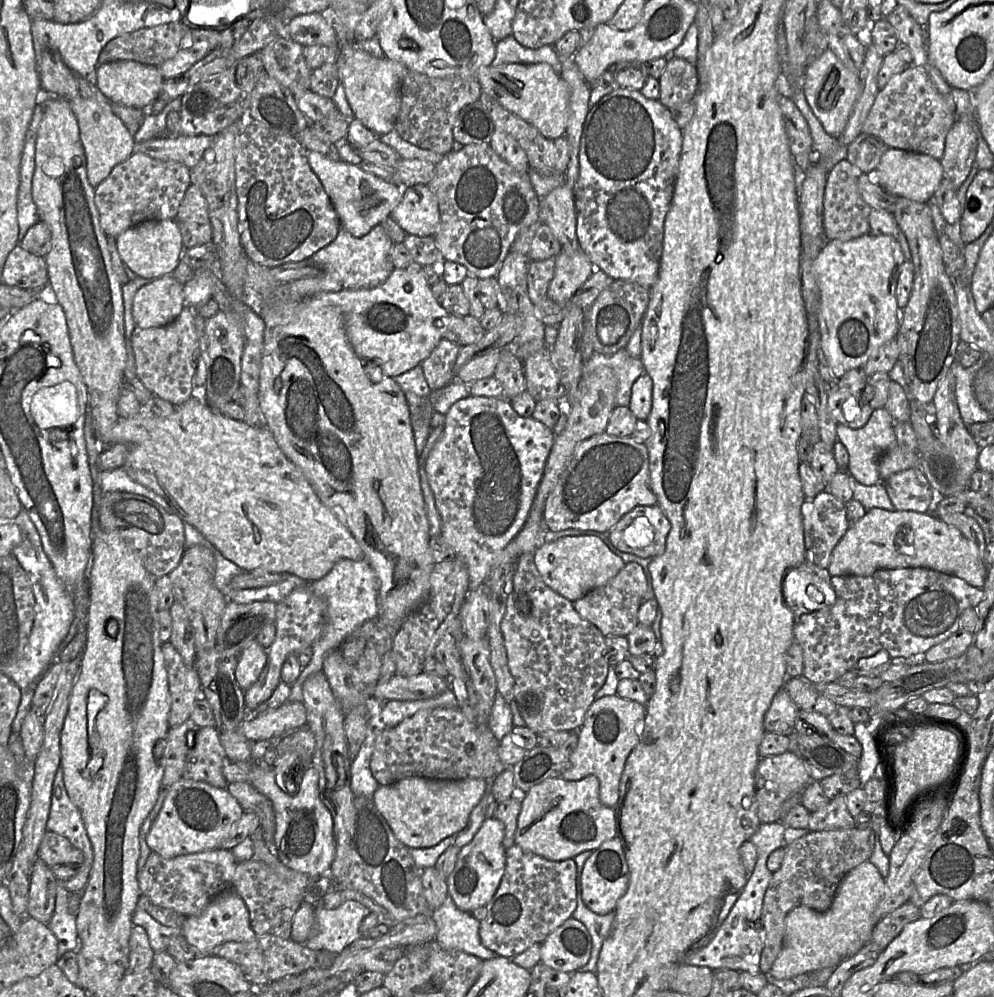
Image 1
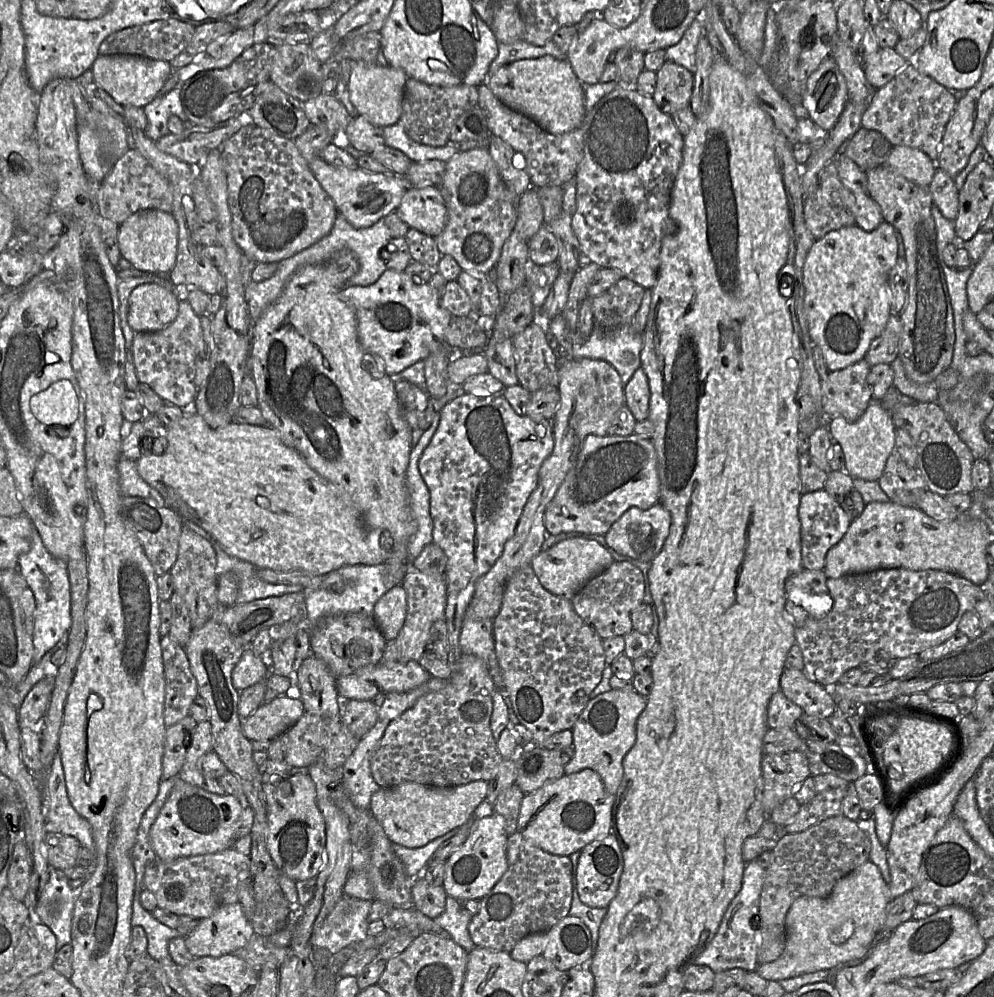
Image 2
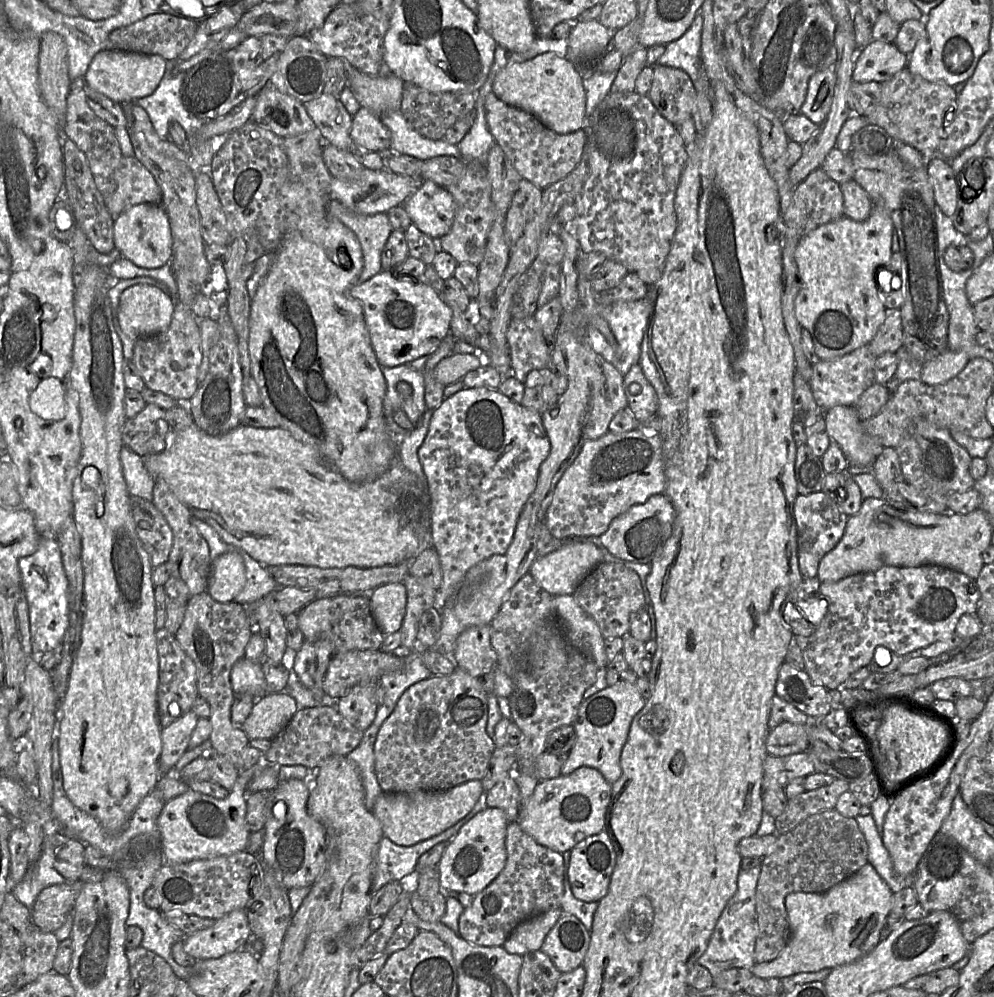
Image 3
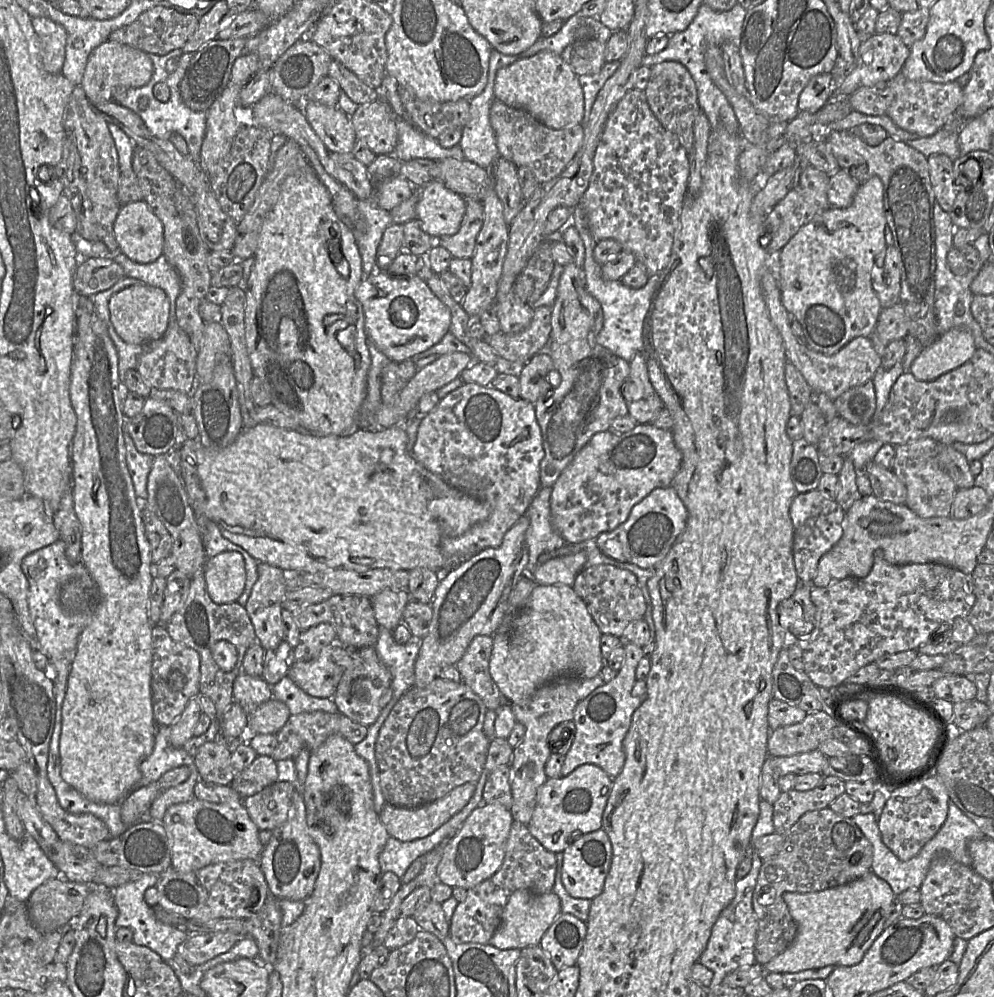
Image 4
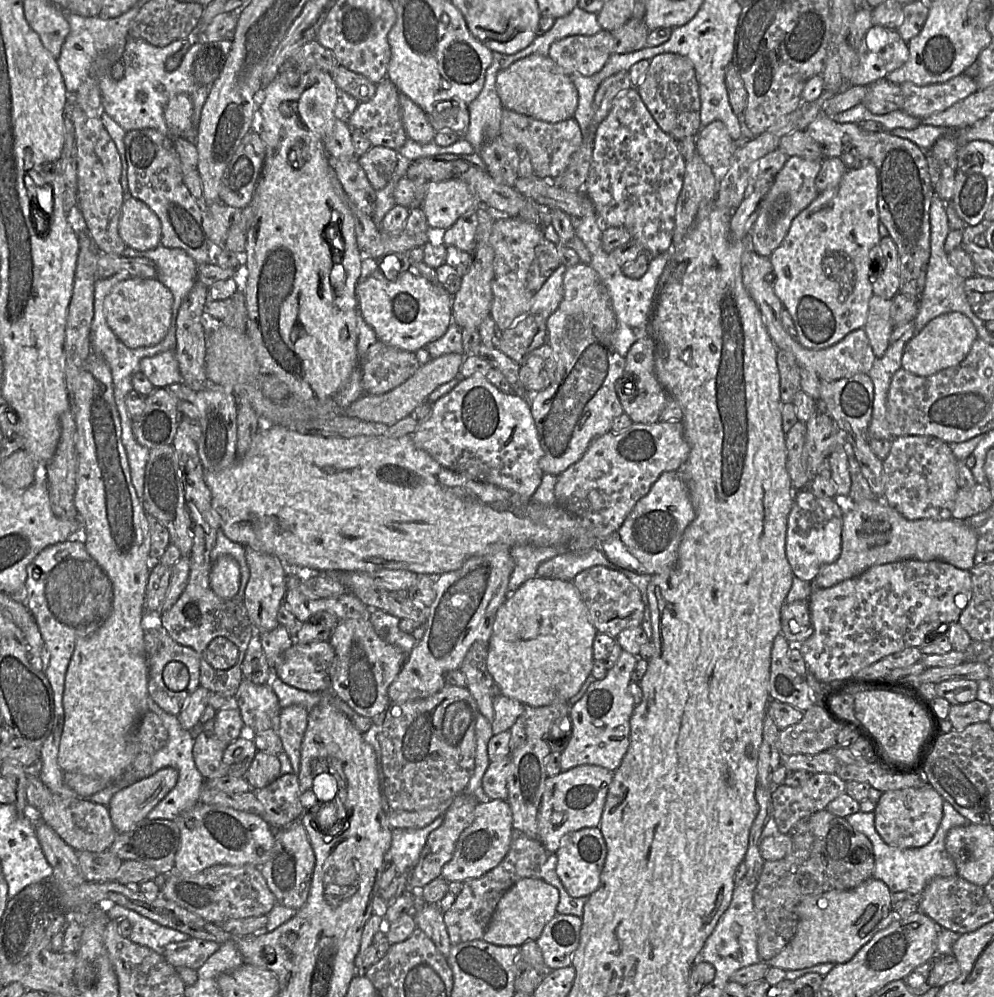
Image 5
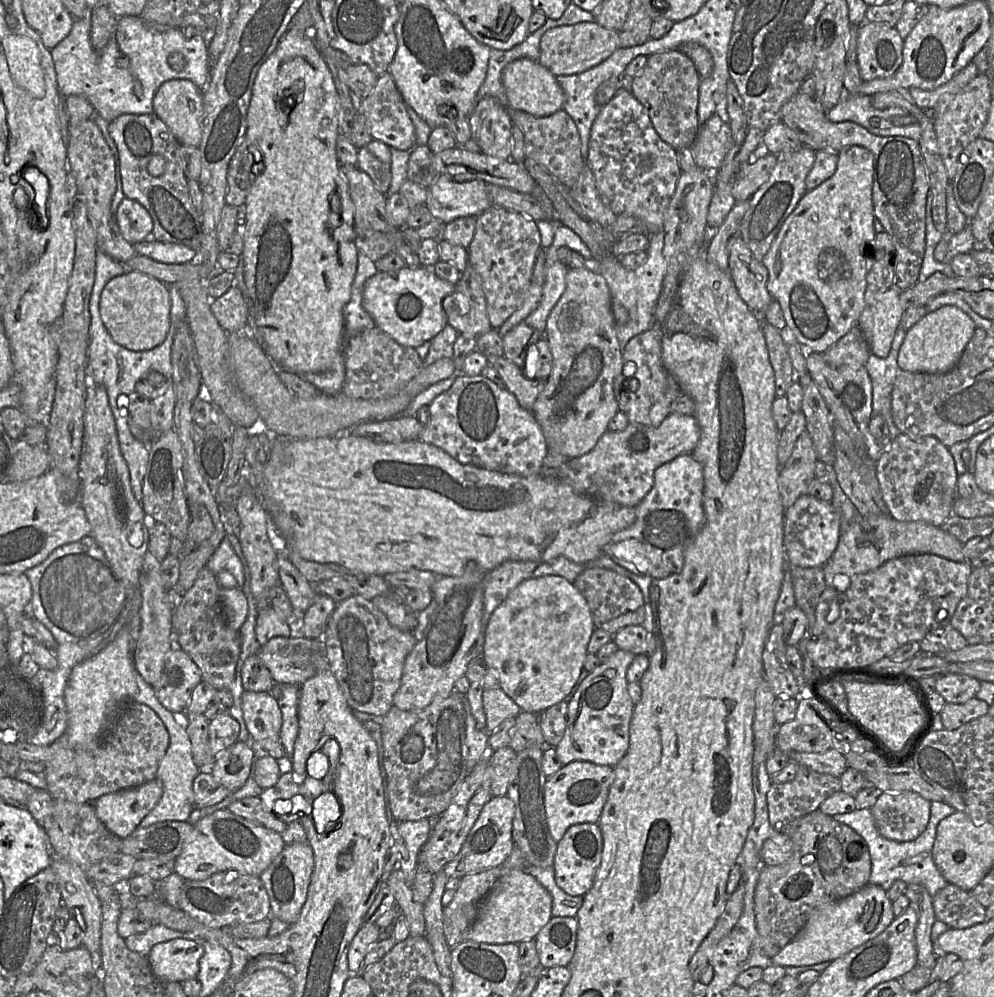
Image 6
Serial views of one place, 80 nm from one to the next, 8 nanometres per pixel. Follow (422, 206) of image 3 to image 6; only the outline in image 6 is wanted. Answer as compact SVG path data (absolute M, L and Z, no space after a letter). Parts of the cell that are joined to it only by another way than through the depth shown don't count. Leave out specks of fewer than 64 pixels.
M440 175L434 182L428 187L428 196L425 206L430 211L433 218L441 220L444 224L447 224L457 218L465 216L478 216L482 212L485 212L493 206L489 193L487 192L487 186L491 183L486 183L483 180L470 180L464 182L458 182L454 180L450 175Z

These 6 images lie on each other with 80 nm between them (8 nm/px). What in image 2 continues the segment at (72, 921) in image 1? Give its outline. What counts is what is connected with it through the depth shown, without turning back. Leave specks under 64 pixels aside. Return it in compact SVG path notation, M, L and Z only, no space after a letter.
M49 867L49 880L31 909L33 918L45 924L57 939L57 950L71 943L76 890L62 871Z

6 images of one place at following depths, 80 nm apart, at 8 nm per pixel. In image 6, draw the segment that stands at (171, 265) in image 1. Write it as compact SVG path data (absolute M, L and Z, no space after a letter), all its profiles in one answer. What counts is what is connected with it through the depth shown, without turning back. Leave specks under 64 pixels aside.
M124 198L116 212L116 219L123 237L132 244L149 239L153 232L153 219L139 202Z

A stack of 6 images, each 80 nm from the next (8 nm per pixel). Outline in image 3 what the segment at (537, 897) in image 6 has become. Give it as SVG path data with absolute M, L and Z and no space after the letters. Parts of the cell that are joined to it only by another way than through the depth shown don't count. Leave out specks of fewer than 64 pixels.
M555 908L523 921L512 931L502 947L508 953L520 956L541 950L546 935L562 914L561 908Z

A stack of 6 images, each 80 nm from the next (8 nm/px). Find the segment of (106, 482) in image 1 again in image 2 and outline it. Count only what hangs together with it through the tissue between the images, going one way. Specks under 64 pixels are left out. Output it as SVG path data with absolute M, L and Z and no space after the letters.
M120 456L117 468L122 495L152 498L160 506L168 507L159 491L140 477L136 467L136 461Z

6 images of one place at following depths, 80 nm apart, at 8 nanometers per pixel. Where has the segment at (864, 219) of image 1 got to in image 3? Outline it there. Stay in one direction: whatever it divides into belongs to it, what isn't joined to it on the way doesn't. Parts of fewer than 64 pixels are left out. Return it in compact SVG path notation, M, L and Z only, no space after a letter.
M817 168L811 172L795 189L792 197L792 201L788 206L788 209L782 215L782 218L777 222L778 239L782 245L782 239L790 238L792 236L805 236L811 231L815 230L821 225L838 220L845 216L844 214L844 199L840 188L840 184L831 179L822 169Z

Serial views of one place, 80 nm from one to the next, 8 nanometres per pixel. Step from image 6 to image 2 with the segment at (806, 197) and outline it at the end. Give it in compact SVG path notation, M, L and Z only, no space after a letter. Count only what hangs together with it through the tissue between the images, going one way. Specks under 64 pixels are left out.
M887 221L869 232L857 225L842 227L817 239L807 254L803 267L803 308L809 336L821 349L829 371L846 368L864 358L871 342L887 324L891 315L889 274L899 257L894 232Z

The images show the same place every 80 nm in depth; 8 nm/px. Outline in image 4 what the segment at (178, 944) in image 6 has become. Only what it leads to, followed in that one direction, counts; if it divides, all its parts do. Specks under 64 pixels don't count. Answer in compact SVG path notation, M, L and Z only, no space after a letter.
M223 932L194 933L177 947L176 953L191 965L199 966L227 952L247 936Z

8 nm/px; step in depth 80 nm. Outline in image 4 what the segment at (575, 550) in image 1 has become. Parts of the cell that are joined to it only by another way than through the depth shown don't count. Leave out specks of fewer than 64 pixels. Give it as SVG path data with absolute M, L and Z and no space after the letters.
M584 553L556 557L543 564L537 564L530 575L536 584L564 584L573 587L576 576L585 566L586 559Z

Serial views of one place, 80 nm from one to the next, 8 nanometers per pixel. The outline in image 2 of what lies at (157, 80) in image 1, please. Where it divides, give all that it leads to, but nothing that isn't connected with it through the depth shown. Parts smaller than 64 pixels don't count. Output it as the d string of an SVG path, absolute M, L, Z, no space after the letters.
M100 55L91 70L94 83L107 92L122 106L133 105L144 108L160 92L166 80L173 73L170 62L153 60L134 55Z

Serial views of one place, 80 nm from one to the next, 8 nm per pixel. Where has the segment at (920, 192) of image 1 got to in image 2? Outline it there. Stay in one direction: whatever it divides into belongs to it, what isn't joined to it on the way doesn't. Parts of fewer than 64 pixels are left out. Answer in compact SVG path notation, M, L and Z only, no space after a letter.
M893 146L886 163L909 181L929 186L937 164L923 151L909 146Z

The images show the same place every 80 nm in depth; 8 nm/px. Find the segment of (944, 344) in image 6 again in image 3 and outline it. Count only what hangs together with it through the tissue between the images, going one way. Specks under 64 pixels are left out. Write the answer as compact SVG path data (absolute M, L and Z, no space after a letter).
M947 349L922 364L920 379L929 385L943 384L954 378L969 360L966 353Z

